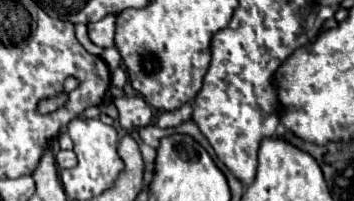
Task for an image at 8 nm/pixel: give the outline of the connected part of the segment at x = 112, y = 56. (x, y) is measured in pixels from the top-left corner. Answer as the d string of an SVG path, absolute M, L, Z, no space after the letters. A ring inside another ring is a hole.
M114 46L105 49L101 57L106 62L110 70L114 70L122 64L122 58L119 51Z

